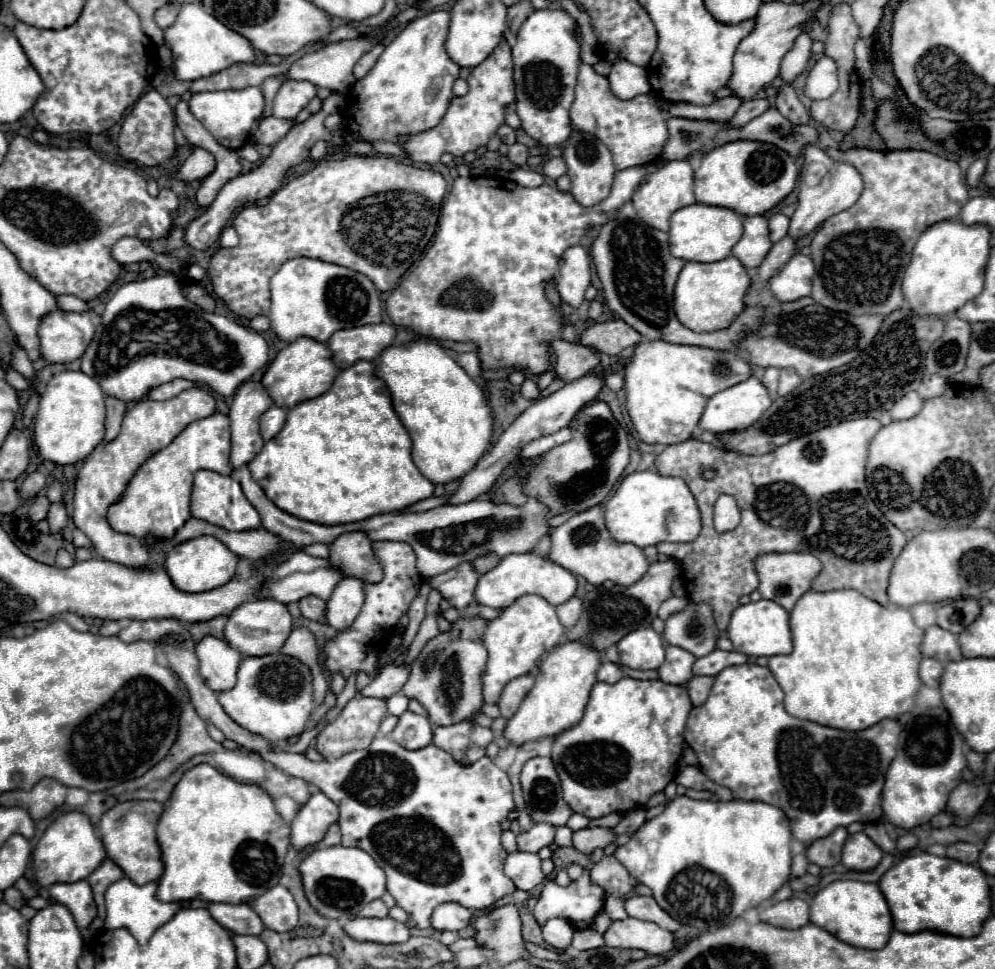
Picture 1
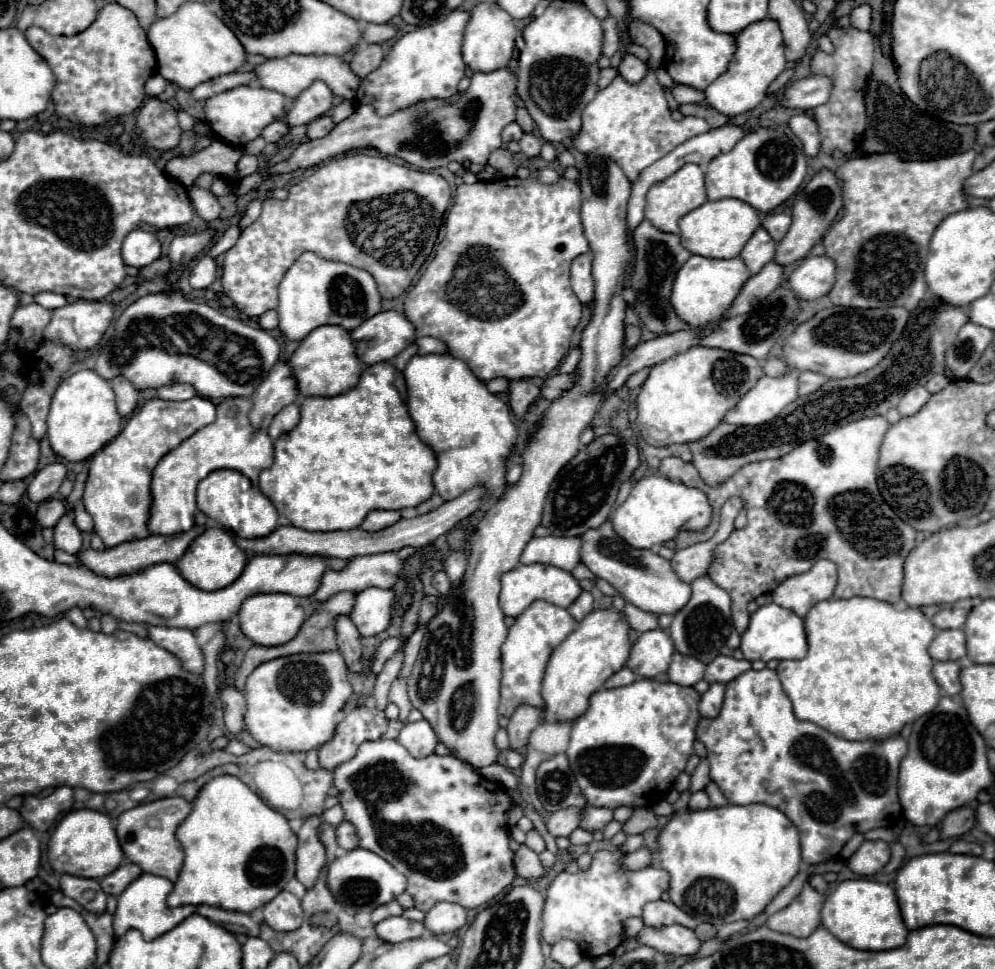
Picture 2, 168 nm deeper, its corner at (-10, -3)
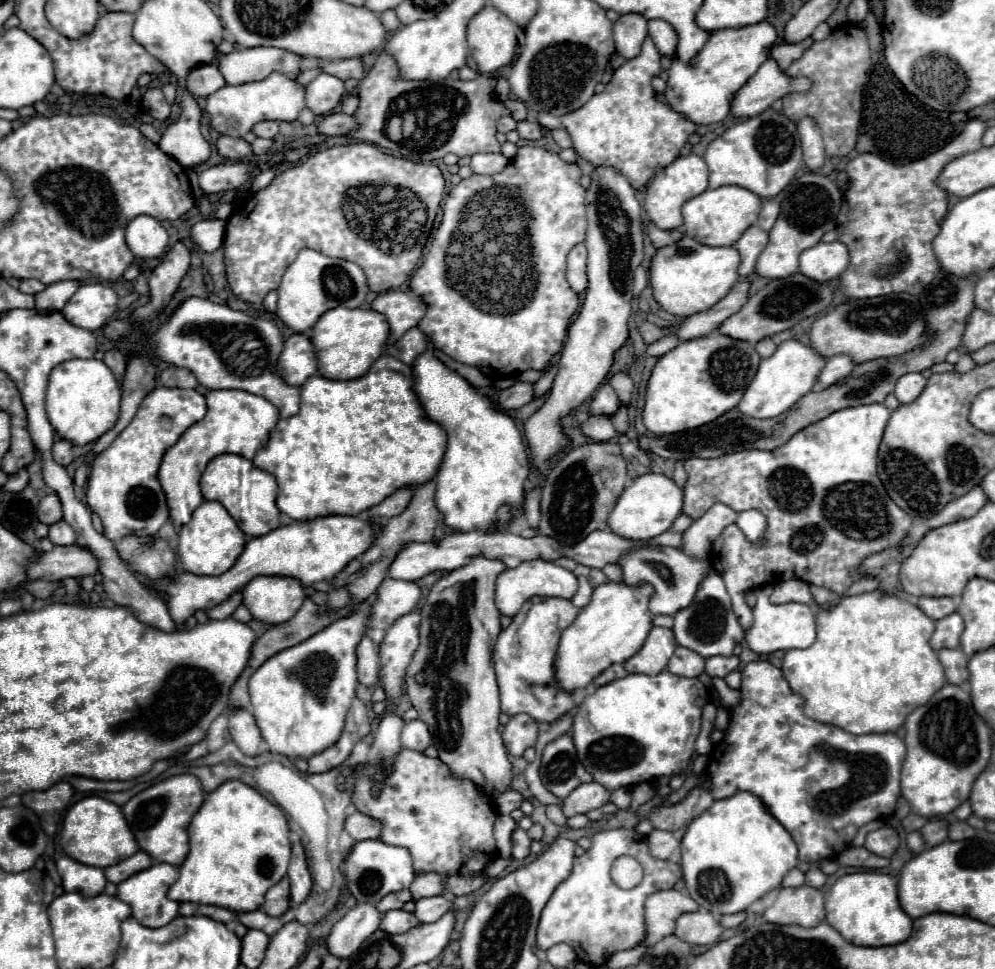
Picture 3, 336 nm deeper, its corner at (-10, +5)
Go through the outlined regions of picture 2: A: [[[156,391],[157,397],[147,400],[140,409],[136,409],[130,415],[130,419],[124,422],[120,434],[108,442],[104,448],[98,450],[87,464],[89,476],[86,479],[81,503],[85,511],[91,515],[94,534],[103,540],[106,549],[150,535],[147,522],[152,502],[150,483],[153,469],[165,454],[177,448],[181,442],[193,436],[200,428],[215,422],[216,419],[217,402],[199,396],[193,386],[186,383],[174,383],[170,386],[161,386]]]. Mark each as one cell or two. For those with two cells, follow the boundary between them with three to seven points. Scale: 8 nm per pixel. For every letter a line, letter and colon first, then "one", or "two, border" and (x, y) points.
A: two, border (197, 395), (182, 400), (168, 400), (157, 397)

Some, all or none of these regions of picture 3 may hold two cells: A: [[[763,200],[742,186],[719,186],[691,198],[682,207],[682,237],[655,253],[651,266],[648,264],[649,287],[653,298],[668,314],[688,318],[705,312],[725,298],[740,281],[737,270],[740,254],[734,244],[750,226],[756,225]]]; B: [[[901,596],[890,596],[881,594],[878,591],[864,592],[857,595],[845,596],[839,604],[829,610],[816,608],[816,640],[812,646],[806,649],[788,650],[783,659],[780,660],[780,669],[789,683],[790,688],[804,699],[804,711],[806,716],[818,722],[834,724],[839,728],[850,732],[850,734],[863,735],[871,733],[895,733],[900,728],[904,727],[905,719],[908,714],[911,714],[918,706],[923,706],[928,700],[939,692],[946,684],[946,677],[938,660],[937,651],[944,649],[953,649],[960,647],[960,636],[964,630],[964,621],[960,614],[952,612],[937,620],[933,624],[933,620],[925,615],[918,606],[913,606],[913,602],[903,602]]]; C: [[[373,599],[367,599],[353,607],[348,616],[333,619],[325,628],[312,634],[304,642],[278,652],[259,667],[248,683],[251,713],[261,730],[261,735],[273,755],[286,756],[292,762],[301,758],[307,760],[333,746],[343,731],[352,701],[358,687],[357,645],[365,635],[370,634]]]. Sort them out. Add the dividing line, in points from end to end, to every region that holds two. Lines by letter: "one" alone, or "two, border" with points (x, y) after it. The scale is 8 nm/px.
A: two, border (683, 234), (689, 235), (707, 245), (733, 246)
B: two, border (935, 624), (934, 630), (928, 639), (928, 644), (936, 652)
C: one

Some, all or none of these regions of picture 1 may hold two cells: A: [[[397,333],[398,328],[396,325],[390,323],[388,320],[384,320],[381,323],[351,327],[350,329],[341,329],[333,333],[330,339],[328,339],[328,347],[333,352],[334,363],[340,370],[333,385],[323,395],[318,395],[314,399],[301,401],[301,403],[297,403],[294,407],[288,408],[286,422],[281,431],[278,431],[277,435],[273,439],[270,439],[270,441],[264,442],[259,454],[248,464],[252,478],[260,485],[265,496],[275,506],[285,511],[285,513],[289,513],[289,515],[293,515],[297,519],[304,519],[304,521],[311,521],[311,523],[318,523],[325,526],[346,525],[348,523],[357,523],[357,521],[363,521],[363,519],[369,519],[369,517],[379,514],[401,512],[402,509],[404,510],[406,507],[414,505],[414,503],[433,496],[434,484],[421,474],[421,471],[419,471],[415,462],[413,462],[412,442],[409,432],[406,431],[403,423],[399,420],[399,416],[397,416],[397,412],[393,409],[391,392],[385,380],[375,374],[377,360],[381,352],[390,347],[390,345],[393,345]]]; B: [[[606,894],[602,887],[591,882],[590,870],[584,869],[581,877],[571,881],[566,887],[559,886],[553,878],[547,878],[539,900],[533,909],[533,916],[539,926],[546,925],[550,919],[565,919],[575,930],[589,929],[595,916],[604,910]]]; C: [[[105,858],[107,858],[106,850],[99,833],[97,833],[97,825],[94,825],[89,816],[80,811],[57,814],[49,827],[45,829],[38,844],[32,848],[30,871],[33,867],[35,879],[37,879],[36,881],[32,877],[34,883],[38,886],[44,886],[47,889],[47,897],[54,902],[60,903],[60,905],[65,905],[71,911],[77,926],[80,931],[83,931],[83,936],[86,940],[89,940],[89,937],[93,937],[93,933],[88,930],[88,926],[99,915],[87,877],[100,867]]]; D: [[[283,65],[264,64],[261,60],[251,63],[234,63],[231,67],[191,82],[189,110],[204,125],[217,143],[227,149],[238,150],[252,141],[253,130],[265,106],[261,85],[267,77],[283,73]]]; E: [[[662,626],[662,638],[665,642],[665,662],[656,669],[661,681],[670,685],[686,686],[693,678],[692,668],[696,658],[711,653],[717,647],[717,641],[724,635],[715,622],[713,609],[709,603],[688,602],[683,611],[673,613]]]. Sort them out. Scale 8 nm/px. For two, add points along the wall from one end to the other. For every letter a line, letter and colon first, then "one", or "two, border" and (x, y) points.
A: two, border (376, 361), (359, 359), (350, 366), (340, 370)
B: one
C: two, border (86, 880), (82, 878), (73, 882), (54, 882), (47, 889)
D: two, border (260, 86), (250, 85), (240, 89), (206, 90), (193, 94)
E: two, border (665, 644), (681, 646), (688, 650), (695, 658)

